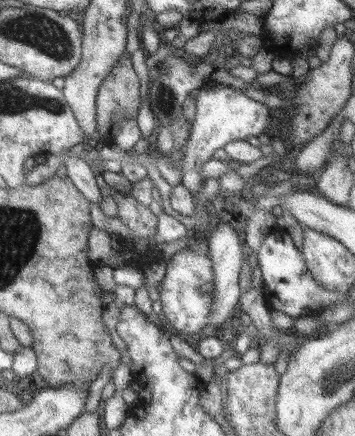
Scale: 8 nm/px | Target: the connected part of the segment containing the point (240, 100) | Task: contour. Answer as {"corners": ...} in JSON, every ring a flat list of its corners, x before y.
{"corners":[[208,82,201,88,196,96,196,114,190,130,190,138,183,148,183,159,179,164,182,174,180,183,186,186,192,195,202,190,201,187,206,180,202,174,202,165,214,158,216,150,222,150,228,143,234,140,248,140,250,136,267,133,272,128,272,112,262,102,247,98,242,92,235,88,216,82]]}

